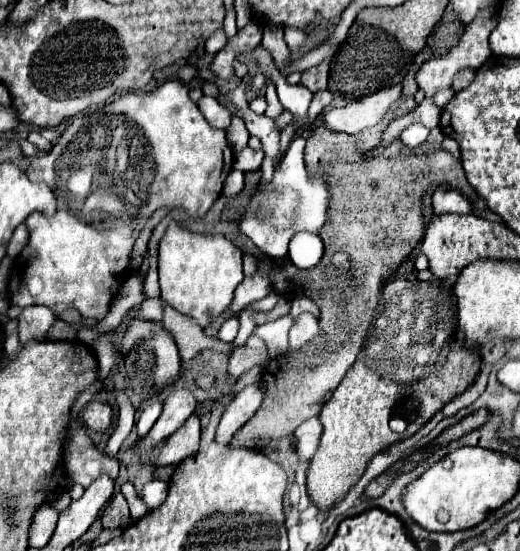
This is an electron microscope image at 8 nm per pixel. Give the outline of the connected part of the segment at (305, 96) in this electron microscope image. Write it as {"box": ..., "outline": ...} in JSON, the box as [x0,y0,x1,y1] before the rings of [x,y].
{"box":[271,74,313,164],"outline":[[[277,74],[277,76],[271,78],[271,80],[273,80],[275,86],[277,86],[277,94],[279,94],[279,100],[281,100],[283,108],[293,114],[291,124],[289,124],[285,130],[281,130],[279,154],[275,156],[275,164],[277,164],[277,162],[281,160],[281,156],[283,156],[283,152],[285,152],[285,148],[289,146],[289,142],[291,142],[291,140],[297,136],[297,132],[303,128],[303,124],[311,124],[307,108],[309,108],[309,102],[311,102],[311,96],[313,96],[313,94],[311,94],[309,90],[305,90],[305,86],[299,86],[299,84],[297,84],[297,86],[289,86],[281,74]]]}

